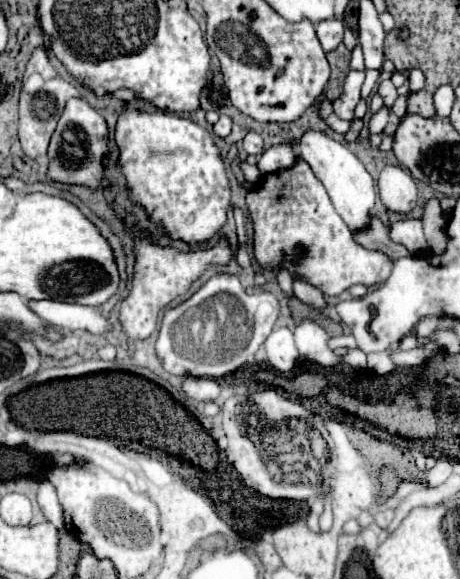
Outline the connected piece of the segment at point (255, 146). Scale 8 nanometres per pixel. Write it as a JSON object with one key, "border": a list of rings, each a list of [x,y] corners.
{"border":[[[248,132],[246,138],[244,138],[244,142],[242,142],[242,148],[244,148],[246,154],[256,154],[256,156],[260,156],[260,154],[264,152],[260,134],[256,134],[256,132]]]}

